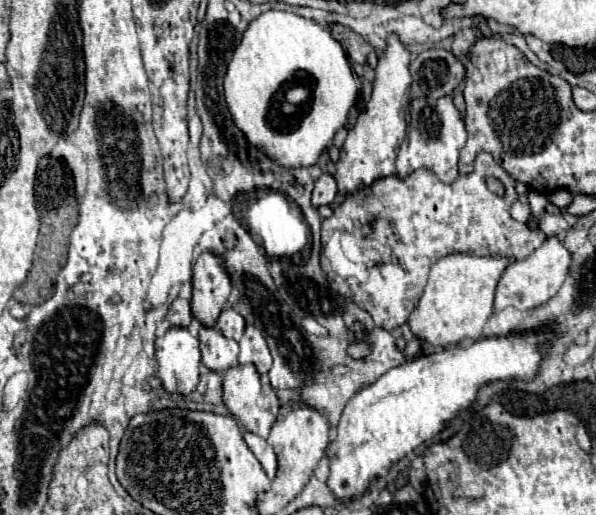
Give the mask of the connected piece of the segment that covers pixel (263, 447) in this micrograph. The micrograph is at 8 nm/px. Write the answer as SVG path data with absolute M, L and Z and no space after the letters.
M248 430L244 432L244 440L246 440L248 448L254 452L254 456L258 458L258 462L262 464L262 468L266 470L268 478L272 480L274 474L276 474L276 454L274 454L272 446L264 438L260 438L260 436L256 436L256 434L248 432Z

